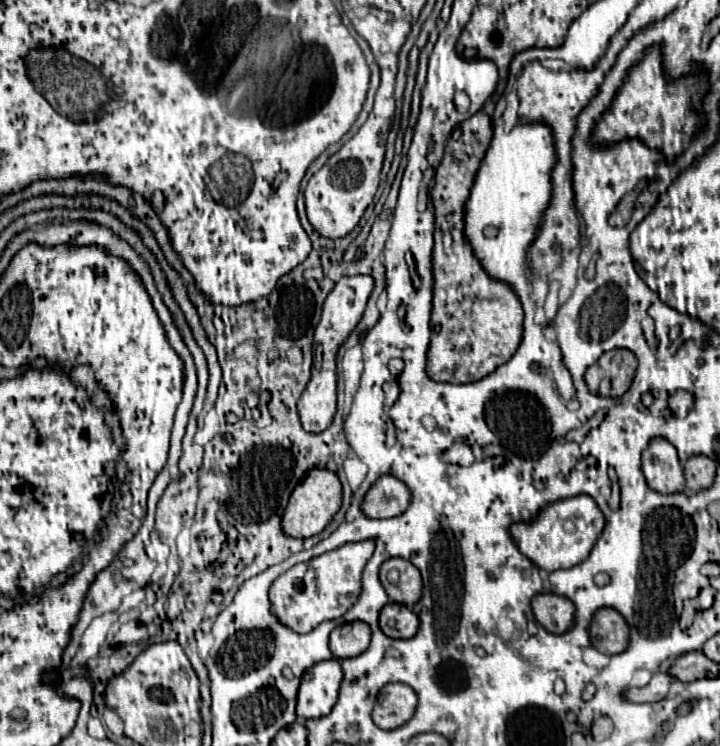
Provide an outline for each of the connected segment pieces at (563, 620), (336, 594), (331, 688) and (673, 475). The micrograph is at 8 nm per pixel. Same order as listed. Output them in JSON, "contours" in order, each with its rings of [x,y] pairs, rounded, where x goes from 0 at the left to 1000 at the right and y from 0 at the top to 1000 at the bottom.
{"contours":[[[[746,796],[738,807],[743,831],[768,850],[782,850],[796,839],[796,820],[799,812],[790,802],[776,796]]],[[[518,724],[479,729],[468,737],[451,740],[429,753],[418,753],[401,761],[374,788],[379,826],[388,831],[388,836],[404,842],[413,850],[426,850],[451,831],[474,828],[496,807],[501,794],[501,764],[515,748],[518,735]]],[[[451,885],[429,895],[415,917],[413,962],[429,965],[451,960],[465,946],[474,912],[476,898],[471,885]]],[[[904,587],[890,611],[890,630],[899,649],[921,662],[932,662],[951,654],[949,627],[940,614],[940,603],[924,587]]]]}

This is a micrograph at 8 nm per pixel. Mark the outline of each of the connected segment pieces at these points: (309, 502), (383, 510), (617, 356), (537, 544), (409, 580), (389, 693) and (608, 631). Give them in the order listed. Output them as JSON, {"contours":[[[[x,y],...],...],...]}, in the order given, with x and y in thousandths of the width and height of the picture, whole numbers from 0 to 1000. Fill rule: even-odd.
{"contours":[[[[432,630],[418,649],[410,651],[401,676],[396,681],[390,708],[404,721],[429,721],[443,716],[465,692],[474,678],[474,646],[460,630]]],[[[532,638],[507,662],[501,686],[510,694],[546,694],[563,686],[563,681],[568,678],[568,668],[568,654],[557,643]]],[[[849,469],[840,472],[824,491],[815,493],[813,499],[813,512],[821,528],[832,528],[832,512],[838,507],[846,507],[849,512],[849,534],[863,534],[871,520],[876,517],[876,509],[882,504],[885,483],[874,469]]],[[[804,662],[796,668],[785,668],[785,670],[774,670],[765,673],[760,678],[754,678],[743,697],[738,700],[715,700],[710,702],[707,713],[713,727],[721,732],[721,737],[751,764],[757,767],[768,767],[776,761],[793,761],[804,753],[810,753],[829,718],[835,716],[840,702],[840,694],[832,684],[832,678],[826,676],[826,670],[815,662]]],[[[560,748],[535,751],[526,761],[526,777],[529,777],[538,799],[543,802],[543,807],[574,812],[585,802],[585,788],[588,788],[585,769],[571,753],[560,751]],[[543,764],[551,767],[551,780],[543,780],[538,775],[538,769]]],[[[557,914],[535,917],[518,949],[518,968],[535,979],[554,976],[574,960],[576,946],[579,946],[579,930],[574,928],[571,920]]],[[[832,815],[818,839],[821,866],[835,877],[860,877],[871,869],[874,842],[865,826],[851,815]]]]}

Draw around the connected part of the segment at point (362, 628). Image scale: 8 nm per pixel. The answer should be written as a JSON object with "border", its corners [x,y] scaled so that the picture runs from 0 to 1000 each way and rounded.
{"border":[[[485,834],[471,836],[457,855],[457,869],[465,882],[493,882],[504,877],[513,869],[515,861],[515,845],[507,834]]]}

